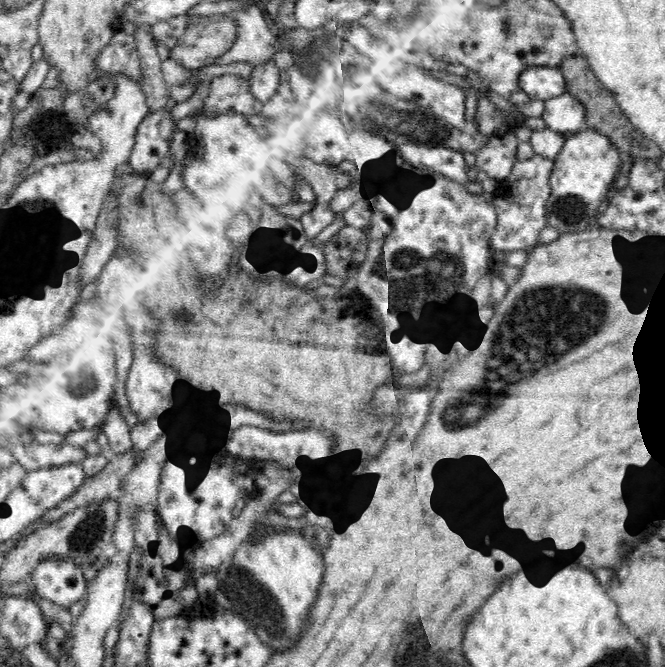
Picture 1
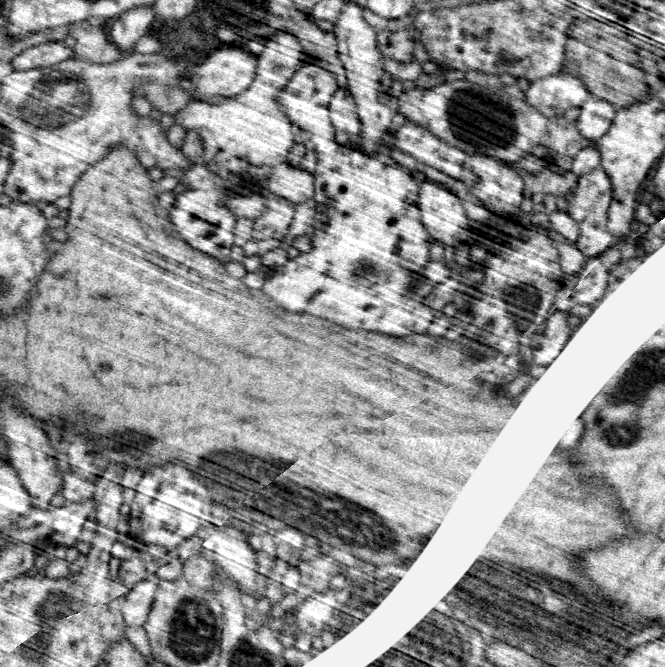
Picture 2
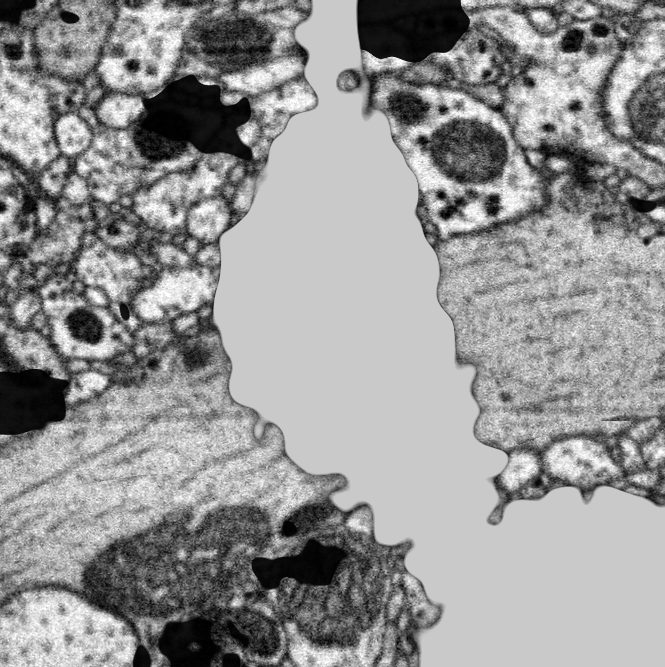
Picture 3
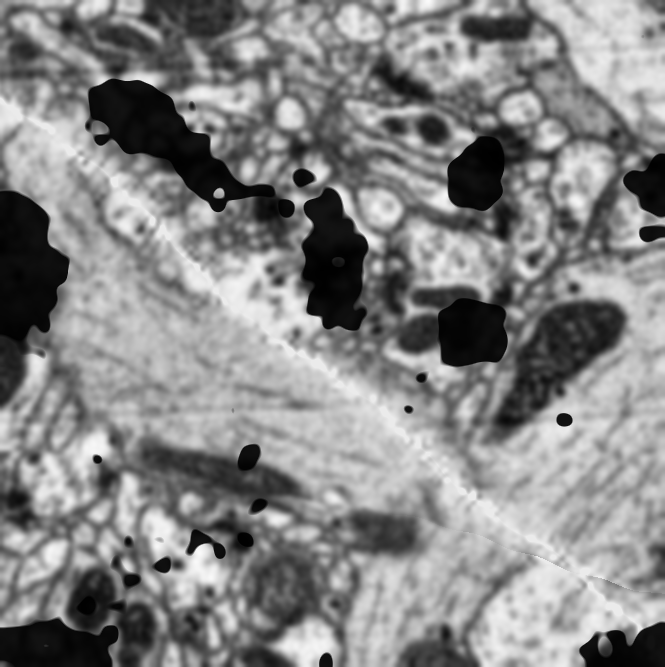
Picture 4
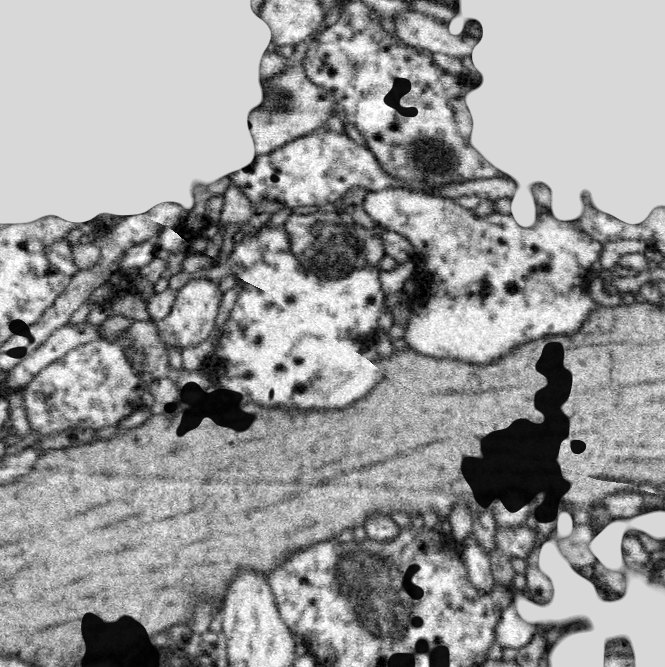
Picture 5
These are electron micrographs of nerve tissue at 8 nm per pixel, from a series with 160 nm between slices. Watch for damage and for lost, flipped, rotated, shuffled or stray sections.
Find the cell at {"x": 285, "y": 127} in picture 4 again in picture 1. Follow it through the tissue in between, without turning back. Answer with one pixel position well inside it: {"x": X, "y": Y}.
{"x": 311, "y": 12}

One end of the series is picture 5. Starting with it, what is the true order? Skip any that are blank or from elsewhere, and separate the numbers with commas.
5, 3, 2, 4, 1

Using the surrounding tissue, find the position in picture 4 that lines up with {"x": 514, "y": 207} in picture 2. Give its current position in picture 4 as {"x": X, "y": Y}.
{"x": 458, "y": 221}

